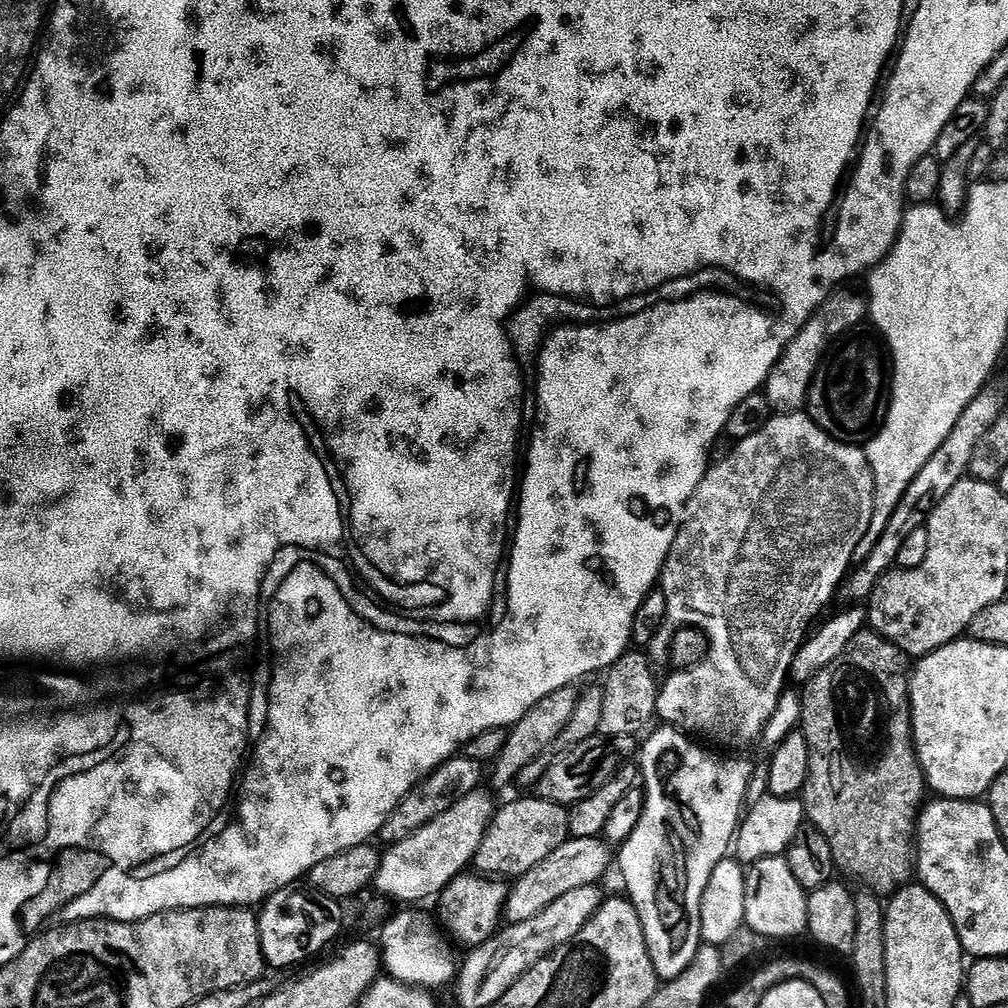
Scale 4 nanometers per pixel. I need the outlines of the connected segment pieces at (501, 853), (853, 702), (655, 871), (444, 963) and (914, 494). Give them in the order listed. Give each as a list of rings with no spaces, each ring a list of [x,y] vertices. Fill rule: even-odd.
[[[539,798],[512,800],[505,808],[504,805],[497,807],[482,838],[482,846],[476,851],[474,868],[477,873],[493,878],[518,878],[534,870],[542,858],[550,858],[550,854],[569,839],[568,808],[565,805]]]
[[[863,630],[853,638],[848,648],[840,657],[826,665],[816,676],[808,681],[802,692],[800,706],[800,724],[810,754],[808,781],[804,784],[802,799],[804,814],[807,823],[816,828],[830,842],[830,850],[834,854],[837,869],[848,876],[853,876],[860,884],[865,884],[865,889],[873,893],[891,894],[898,888],[903,888],[914,876],[914,841],[916,838],[916,825],[920,819],[921,811],[926,803],[926,781],[924,771],[920,768],[920,759],[916,756],[916,745],[912,742],[912,705],[908,698],[910,687],[910,657],[898,646],[885,640],[874,631]]]
[[[660,726],[657,732],[649,731],[647,733],[648,741],[643,741],[642,747],[638,752],[638,761],[640,760],[640,772],[644,775],[644,813],[640,816],[640,821],[632,828],[632,833],[628,836],[628,841],[618,848],[618,868],[624,875],[624,884],[628,887],[626,892],[627,899],[631,900],[634,909],[634,915],[642,922],[642,930],[646,938],[646,946],[650,958],[654,962],[654,970],[661,981],[667,982],[678,978],[694,962],[694,954],[700,948],[702,943],[700,938],[700,907],[702,906],[702,894],[706,894],[706,882],[710,882],[710,874],[714,874],[714,866],[722,862],[729,855],[736,839],[736,830],[740,826],[742,813],[745,811],[744,795],[748,792],[748,780],[744,775],[748,768],[744,764],[735,764],[732,760],[715,760],[708,752],[703,752],[699,748],[699,743],[693,742],[687,735],[679,729],[669,726]]]
[[[403,909],[404,912],[398,913],[383,928],[382,938],[378,940],[383,967],[391,979],[403,984],[427,988],[446,983],[449,985],[455,979],[458,970],[450,948],[451,943],[445,938],[437,919],[418,909]]]
[[[982,390],[967,404],[966,410],[959,415],[946,441],[942,446],[938,446],[938,450],[934,450],[926,466],[922,466],[922,470],[918,470],[918,474],[910,482],[906,494],[902,494],[902,502],[898,502],[894,514],[890,514],[890,522],[886,522],[886,530],[882,530],[874,550],[870,550],[868,557],[859,565],[860,569],[857,567],[847,577],[846,589],[848,588],[849,594],[856,599],[853,601],[860,602],[872,595],[876,583],[887,572],[896,568],[898,550],[902,550],[902,542],[906,542],[906,538],[914,534],[914,530],[925,527],[928,523],[928,515],[932,513],[936,504],[942,502],[942,498],[946,498],[946,494],[950,494],[950,490],[954,490],[954,486],[958,486],[958,482],[969,475],[977,443],[983,434],[989,432],[990,426],[1007,407],[1006,396],[1002,391],[988,391]]]

